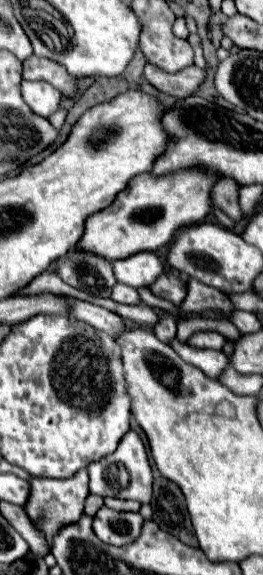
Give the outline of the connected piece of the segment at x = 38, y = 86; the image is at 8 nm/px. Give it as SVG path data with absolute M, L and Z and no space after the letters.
M22 81L22 97L42 117L52 115L62 101L62 93L46 81Z

